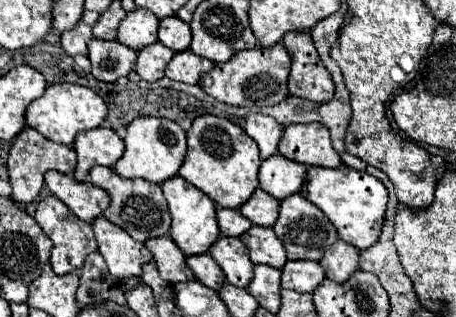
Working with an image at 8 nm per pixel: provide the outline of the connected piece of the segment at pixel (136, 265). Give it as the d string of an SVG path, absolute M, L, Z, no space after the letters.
M96 217L92 229L96 233L98 251L114 277L138 277L142 275L142 265L152 261L152 255L144 243L134 241L106 217Z

